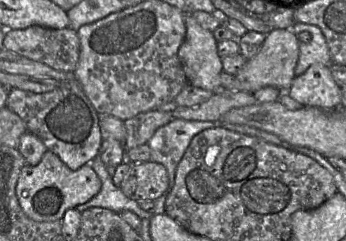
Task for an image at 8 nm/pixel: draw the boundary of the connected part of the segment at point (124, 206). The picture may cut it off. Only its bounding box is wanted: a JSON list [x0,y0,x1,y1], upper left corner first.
[75,154,153,219]

